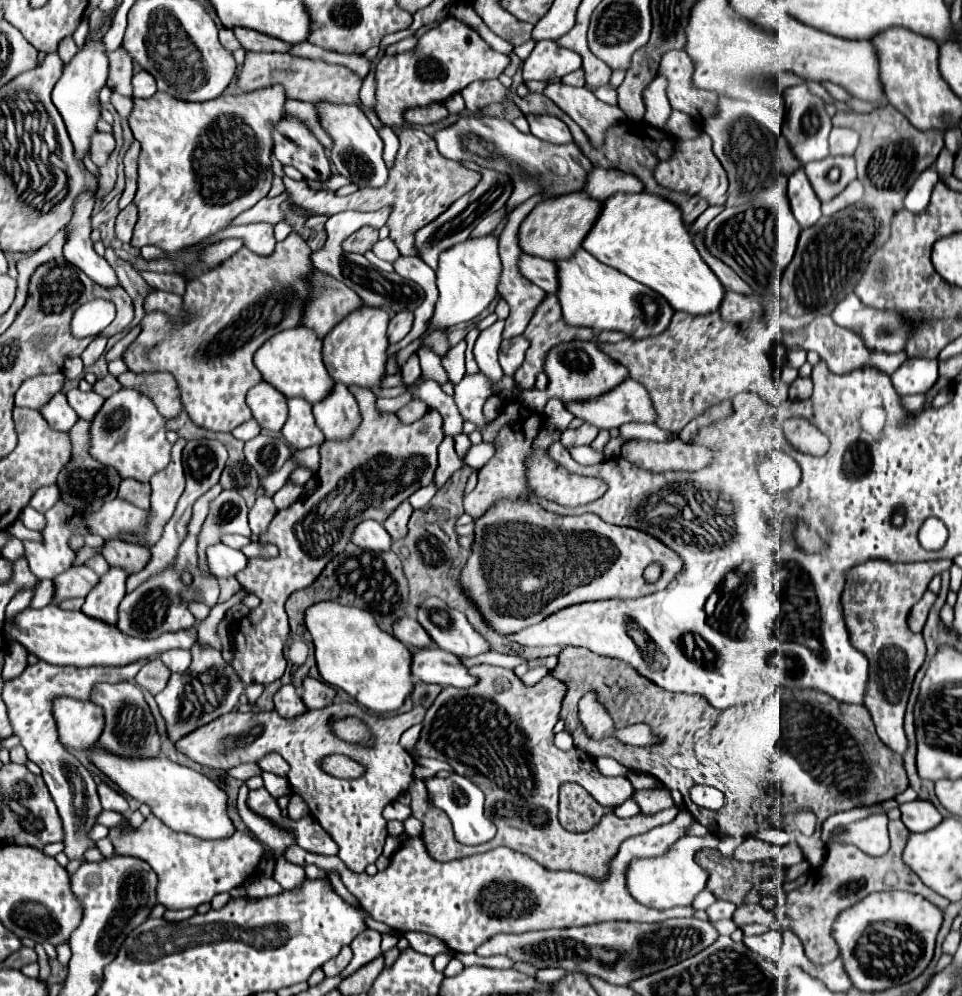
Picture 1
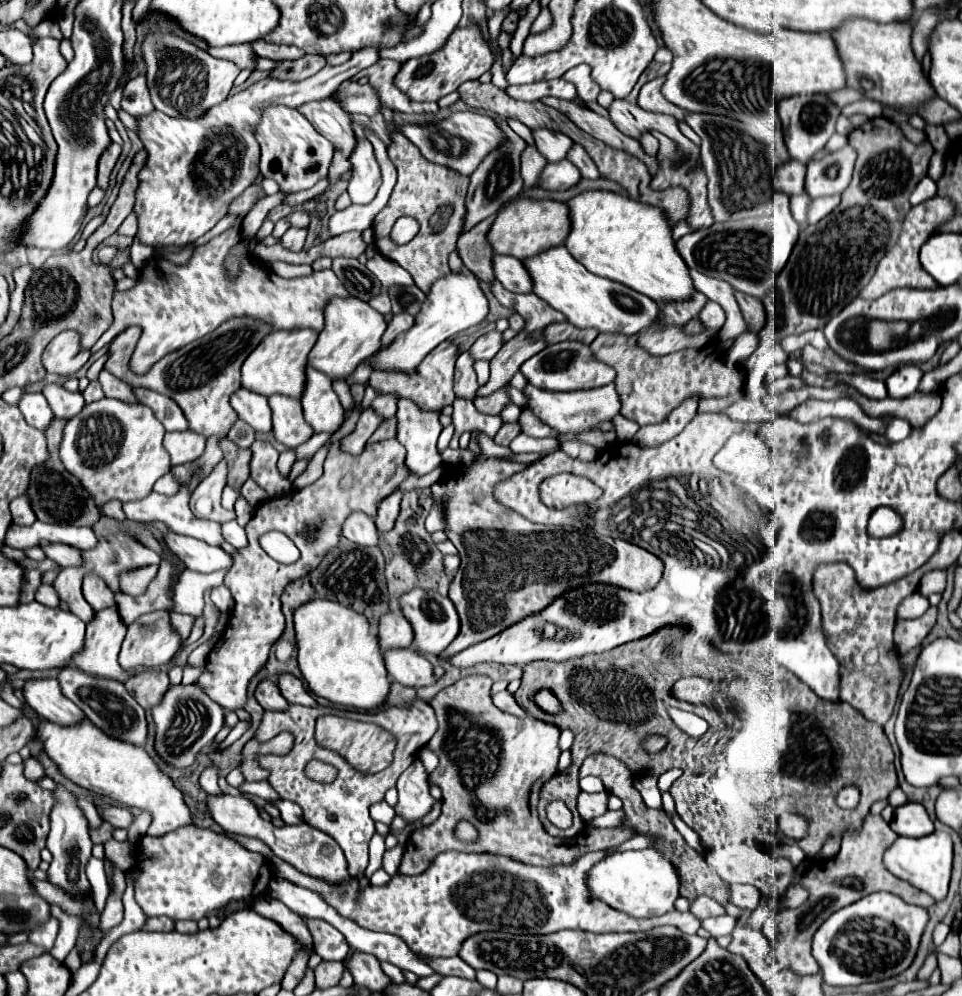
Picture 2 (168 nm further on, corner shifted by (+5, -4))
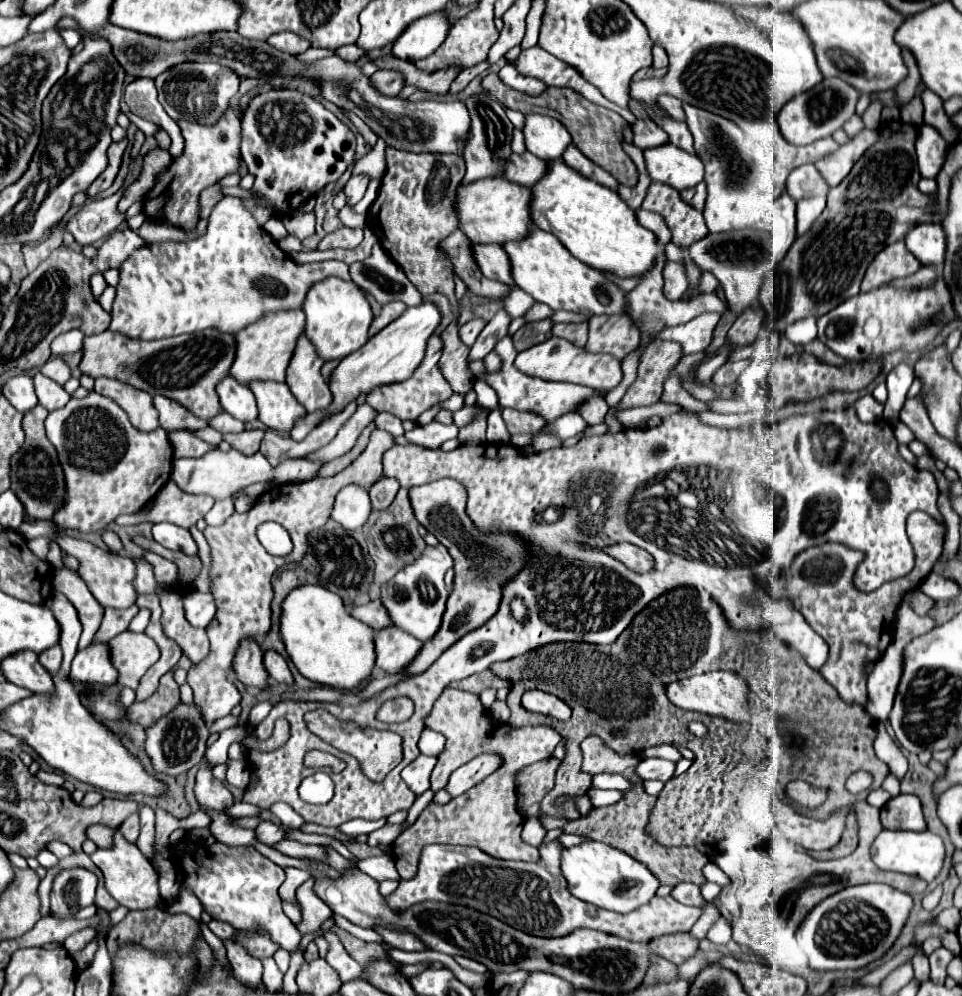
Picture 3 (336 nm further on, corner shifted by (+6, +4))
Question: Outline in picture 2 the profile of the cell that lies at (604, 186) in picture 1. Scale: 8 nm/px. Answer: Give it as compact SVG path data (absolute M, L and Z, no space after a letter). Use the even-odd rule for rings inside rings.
M561 160L561 162L545 166L541 180L539 180L539 188L569 190L569 188L577 186L579 180L581 180L581 172L569 160Z

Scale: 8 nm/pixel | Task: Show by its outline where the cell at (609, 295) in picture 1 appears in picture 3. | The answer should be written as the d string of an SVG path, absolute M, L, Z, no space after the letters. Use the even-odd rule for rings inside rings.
M532 228L528 236L504 242L502 248L510 258L514 284L530 294L536 302L542 302L552 310L572 310L588 316L622 314L626 310L624 292L618 290L616 284L608 282L602 272L572 258L572 254L568 254L568 250L560 246L560 240L554 234Z

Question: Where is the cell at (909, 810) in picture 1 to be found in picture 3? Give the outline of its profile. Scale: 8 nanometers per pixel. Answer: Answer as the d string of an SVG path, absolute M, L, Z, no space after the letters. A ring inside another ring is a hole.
M900 794L892 798L880 810L880 822L888 830L912 830L912 832L926 830L920 800L912 794Z

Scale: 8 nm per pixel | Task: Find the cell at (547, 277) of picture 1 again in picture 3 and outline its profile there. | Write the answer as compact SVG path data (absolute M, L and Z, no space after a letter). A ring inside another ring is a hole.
M472 244L472 256L486 278L514 284L508 256L504 254L500 244Z

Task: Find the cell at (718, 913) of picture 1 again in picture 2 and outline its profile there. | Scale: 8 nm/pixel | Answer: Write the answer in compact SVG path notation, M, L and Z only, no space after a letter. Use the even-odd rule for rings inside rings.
M701 896L701 898L693 900L691 914L695 914L699 920L705 920L709 916L721 916L721 914L725 914L725 908L717 900L713 900L709 896Z

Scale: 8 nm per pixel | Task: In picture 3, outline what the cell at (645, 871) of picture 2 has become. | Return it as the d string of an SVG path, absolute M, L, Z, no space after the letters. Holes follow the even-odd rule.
M582 842L578 846L570 846L562 850L560 868L568 882L568 892L582 902L594 904L604 910L612 910L618 914L628 914L640 906L644 906L658 890L660 882L656 876L640 862L630 858L628 854L606 846L602 842ZM642 884L642 894L622 894L624 890Z

